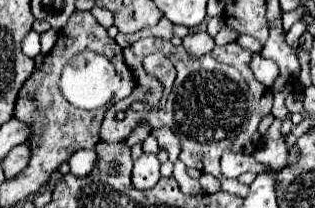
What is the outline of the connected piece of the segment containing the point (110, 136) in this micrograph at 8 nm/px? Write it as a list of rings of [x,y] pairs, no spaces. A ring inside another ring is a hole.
[[[131,94],[129,98],[125,98],[125,100],[121,100],[121,102],[115,102],[115,104],[107,110],[105,120],[103,120],[103,124],[101,124],[101,134],[99,134],[103,142],[107,142],[107,144],[117,144],[117,142],[121,142],[123,138],[127,138],[127,136],[139,126],[139,122],[141,122],[141,112],[131,112],[131,110],[127,110],[131,102],[135,102],[135,94]],[[119,110],[127,110],[127,118],[121,120],[121,122],[115,120],[115,114],[117,114]]]

